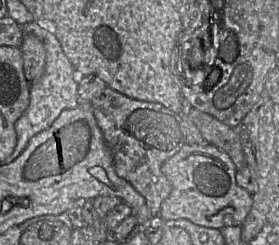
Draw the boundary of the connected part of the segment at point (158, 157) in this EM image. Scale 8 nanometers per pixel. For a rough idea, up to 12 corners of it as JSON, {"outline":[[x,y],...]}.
{"outline":[[106,87],[89,105],[117,175],[157,217],[180,114]]}

